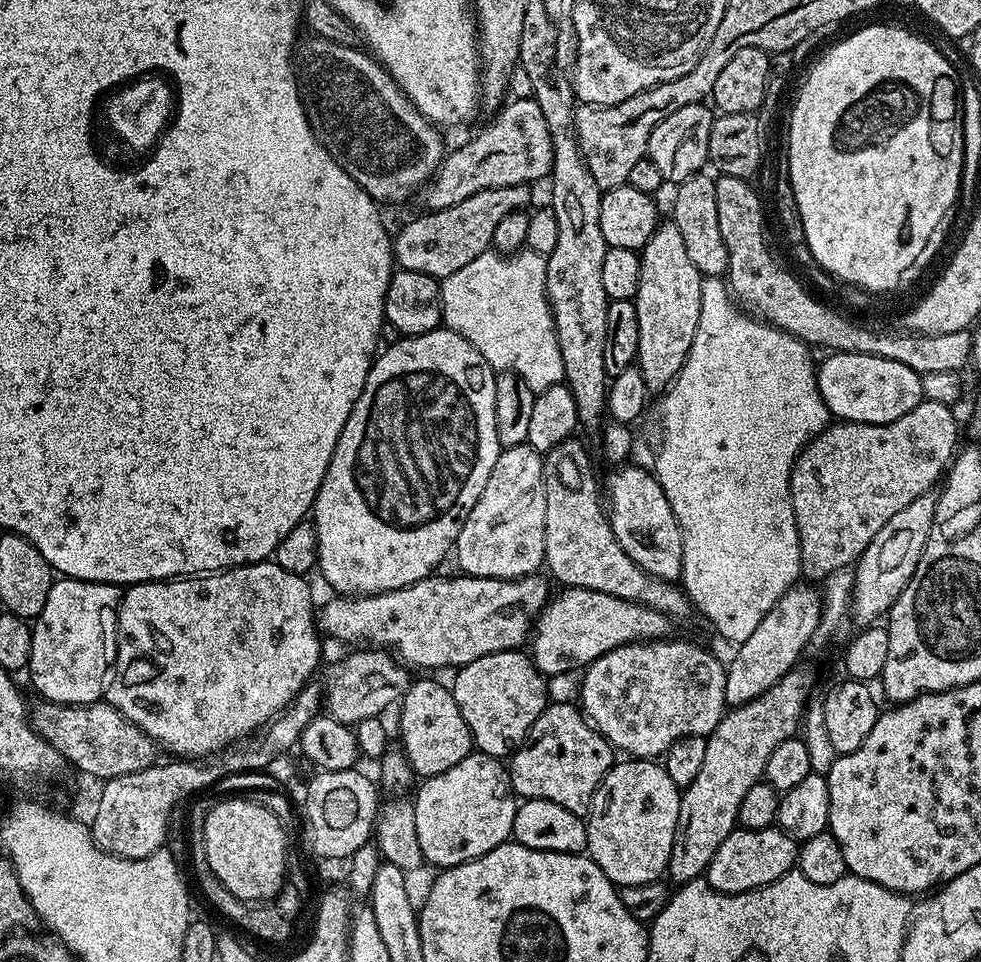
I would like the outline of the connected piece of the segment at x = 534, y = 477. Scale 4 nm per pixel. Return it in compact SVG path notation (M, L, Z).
M527 442L503 449L498 462L494 462L494 470L490 470L490 478L486 478L486 486L478 502L474 502L474 510L470 510L456 539L454 557L460 563L459 571L466 576L499 580L517 580L520 576L533 575L539 569L536 567L544 564L545 518L543 455L535 452Z

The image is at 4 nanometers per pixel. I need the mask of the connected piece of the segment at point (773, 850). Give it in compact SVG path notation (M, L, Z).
M737 826L714 850L714 858L710 858L706 879L715 892L749 892L755 888L766 886L787 872L793 871L798 864L798 842L785 834L778 826L750 830Z

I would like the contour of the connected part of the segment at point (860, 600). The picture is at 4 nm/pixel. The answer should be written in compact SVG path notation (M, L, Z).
M935 491L922 494L906 510L898 510L878 534L866 546L860 559L854 565L854 579L852 582L852 602L850 605L850 620L860 624L856 626L872 626L876 620L883 617L892 609L892 603L902 594L902 590L910 582L918 562L922 558L922 550L930 538L930 530L936 513Z

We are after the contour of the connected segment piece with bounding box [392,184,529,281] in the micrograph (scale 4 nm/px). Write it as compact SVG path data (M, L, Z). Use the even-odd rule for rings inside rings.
M523 184L502 186L482 190L458 206L443 208L437 212L425 211L424 216L416 216L400 233L395 233L392 254L400 268L445 280L450 274L462 270L469 262L474 262L478 254L492 248L494 226L506 218L506 214L527 209L529 189Z

